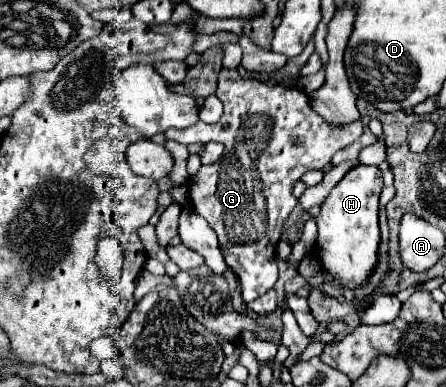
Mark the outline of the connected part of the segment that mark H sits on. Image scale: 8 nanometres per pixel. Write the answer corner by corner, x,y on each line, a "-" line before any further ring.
359,165
349,171
321,205
317,221
317,249
311,255
319,261
321,271
329,275
329,285
357,289
367,285
369,275
379,263
379,195
383,191
381,171
371,165

